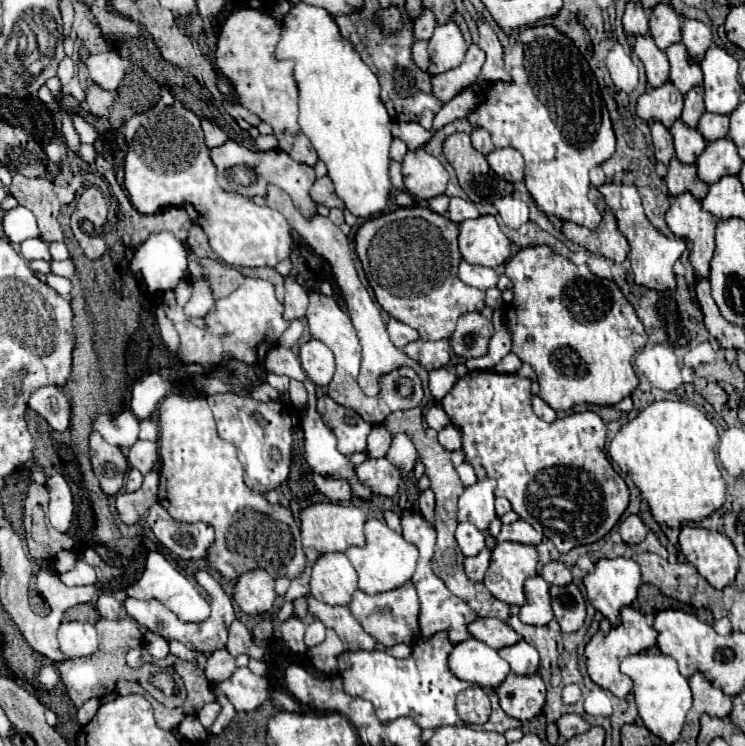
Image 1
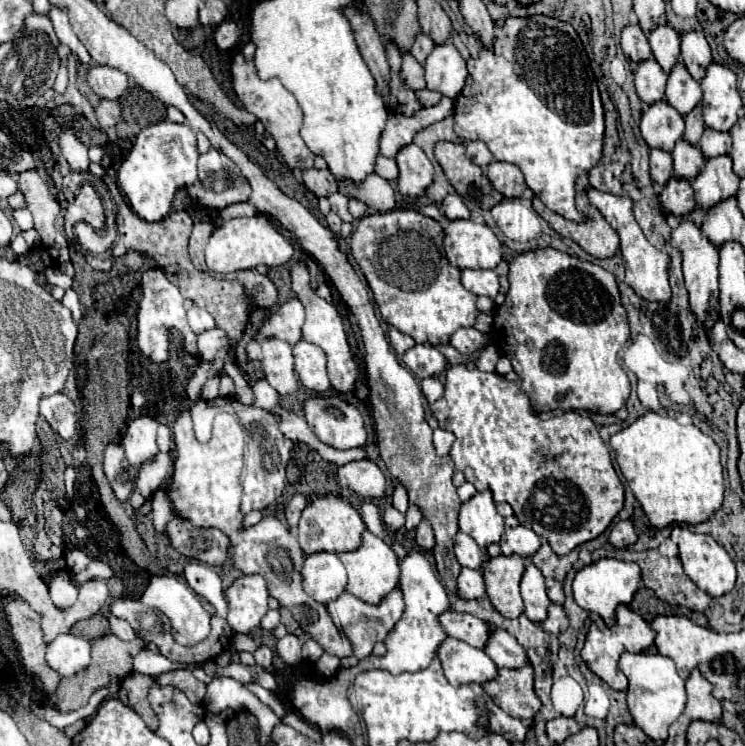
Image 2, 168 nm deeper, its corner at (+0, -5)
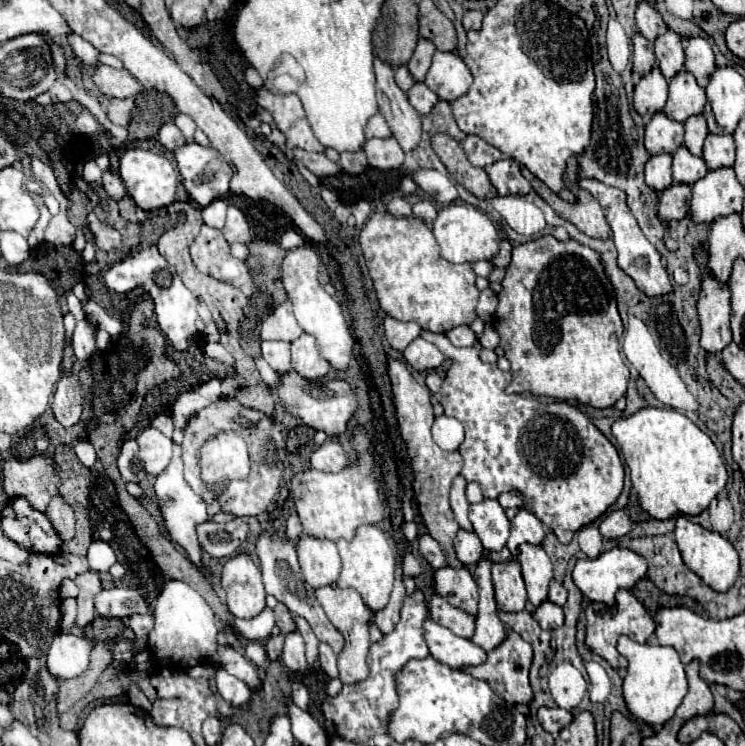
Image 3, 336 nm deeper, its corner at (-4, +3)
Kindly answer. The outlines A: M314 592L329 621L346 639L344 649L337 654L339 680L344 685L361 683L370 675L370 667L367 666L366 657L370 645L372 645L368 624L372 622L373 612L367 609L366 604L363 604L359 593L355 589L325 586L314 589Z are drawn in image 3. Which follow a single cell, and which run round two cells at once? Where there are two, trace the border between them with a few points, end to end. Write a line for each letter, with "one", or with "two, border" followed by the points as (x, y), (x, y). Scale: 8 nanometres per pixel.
A: one

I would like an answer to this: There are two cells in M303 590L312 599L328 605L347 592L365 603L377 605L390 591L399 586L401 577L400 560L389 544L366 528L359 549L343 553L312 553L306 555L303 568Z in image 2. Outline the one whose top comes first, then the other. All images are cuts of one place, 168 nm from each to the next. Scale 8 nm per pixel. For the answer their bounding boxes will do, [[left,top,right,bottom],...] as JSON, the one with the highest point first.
[[338,528,401,605],[301,553,348,605]]

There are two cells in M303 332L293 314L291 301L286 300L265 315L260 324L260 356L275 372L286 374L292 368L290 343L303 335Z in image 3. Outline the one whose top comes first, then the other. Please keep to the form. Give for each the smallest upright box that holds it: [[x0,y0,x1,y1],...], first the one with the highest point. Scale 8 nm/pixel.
[[260,300,303,343],[260,340,291,374]]

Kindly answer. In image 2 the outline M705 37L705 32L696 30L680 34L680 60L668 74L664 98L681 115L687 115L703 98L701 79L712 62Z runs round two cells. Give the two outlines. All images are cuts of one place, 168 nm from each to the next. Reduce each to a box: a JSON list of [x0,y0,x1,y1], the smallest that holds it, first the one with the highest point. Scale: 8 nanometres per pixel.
[[680,30,712,82],[664,60,703,115]]

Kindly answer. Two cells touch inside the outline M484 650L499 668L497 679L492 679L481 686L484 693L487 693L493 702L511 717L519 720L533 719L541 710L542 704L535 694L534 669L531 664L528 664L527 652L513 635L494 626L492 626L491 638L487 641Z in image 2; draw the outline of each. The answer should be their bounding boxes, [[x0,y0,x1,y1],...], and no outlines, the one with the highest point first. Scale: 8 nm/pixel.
[[484,626,528,669],[481,664,541,719]]

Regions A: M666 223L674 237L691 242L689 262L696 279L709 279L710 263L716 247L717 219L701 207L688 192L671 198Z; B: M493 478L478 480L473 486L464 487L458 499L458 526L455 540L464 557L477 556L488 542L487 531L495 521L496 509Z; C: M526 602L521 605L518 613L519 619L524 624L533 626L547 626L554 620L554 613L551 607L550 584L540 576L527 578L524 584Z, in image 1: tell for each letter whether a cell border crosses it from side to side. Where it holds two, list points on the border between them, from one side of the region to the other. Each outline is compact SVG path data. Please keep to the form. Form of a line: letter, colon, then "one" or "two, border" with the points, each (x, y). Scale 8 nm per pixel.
A: one
B: two, border (458, 523), (470, 521), (486, 533)
C: one

